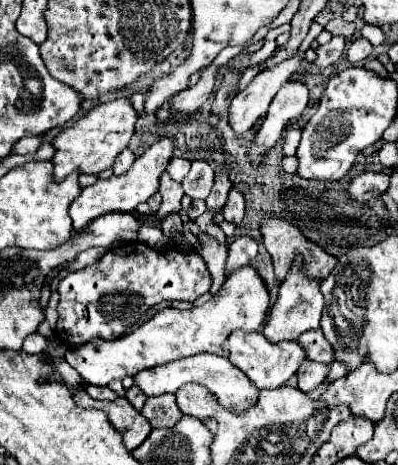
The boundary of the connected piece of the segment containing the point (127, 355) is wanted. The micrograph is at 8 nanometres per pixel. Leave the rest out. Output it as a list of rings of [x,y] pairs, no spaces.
[[[244,266],[228,272],[222,288],[204,306],[190,310],[164,308],[156,312],[148,322],[134,328],[134,332],[124,334],[116,340],[92,340],[84,346],[68,348],[64,358],[82,376],[84,384],[108,386],[116,378],[122,380],[124,376],[136,376],[140,370],[186,356],[204,352],[226,356],[222,344],[230,336],[230,332],[236,328],[244,332],[258,332],[268,318],[268,310],[270,294],[266,292],[264,282],[252,266]]]

